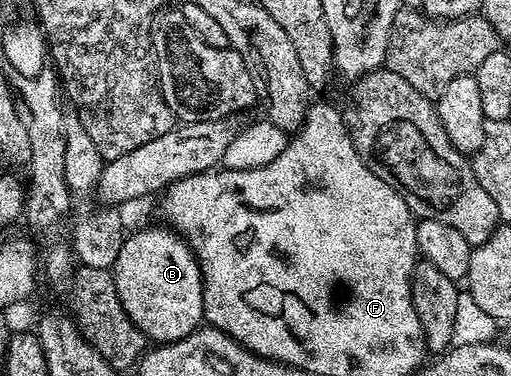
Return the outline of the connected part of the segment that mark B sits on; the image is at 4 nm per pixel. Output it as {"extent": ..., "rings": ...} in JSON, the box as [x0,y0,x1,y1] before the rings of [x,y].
{"extent":[113,226,203,344],"rings":[[[166,226],[131,231],[121,245],[113,266],[121,305],[152,344],[181,341],[199,330],[203,318],[203,274],[186,239]]]}

